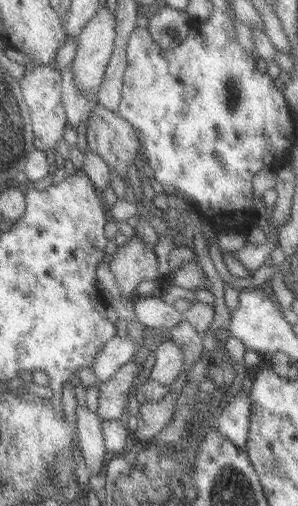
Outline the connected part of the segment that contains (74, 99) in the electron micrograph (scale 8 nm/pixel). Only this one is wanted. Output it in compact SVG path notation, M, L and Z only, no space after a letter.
M71 64L64 71L60 71L60 75L62 109L64 109L64 115L66 115L66 124L76 128L80 122L88 119L91 107L96 105L95 98L87 99L87 97L83 97L83 95L79 95L75 91L71 74Z

